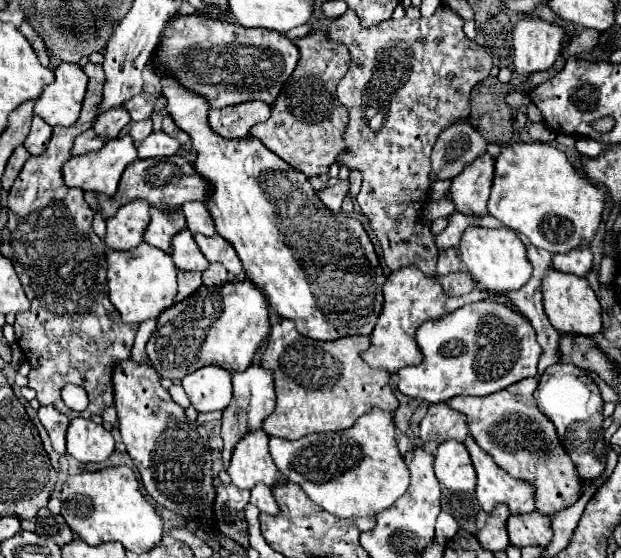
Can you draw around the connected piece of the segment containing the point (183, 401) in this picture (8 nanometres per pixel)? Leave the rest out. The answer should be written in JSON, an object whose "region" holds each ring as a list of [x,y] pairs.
{"region":[[[174,383],[174,385],[170,387],[170,395],[172,395],[172,399],[174,399],[182,409],[188,409],[188,407],[190,407],[188,395],[184,393],[184,389],[182,389],[182,385],[180,385],[180,383]]]}

